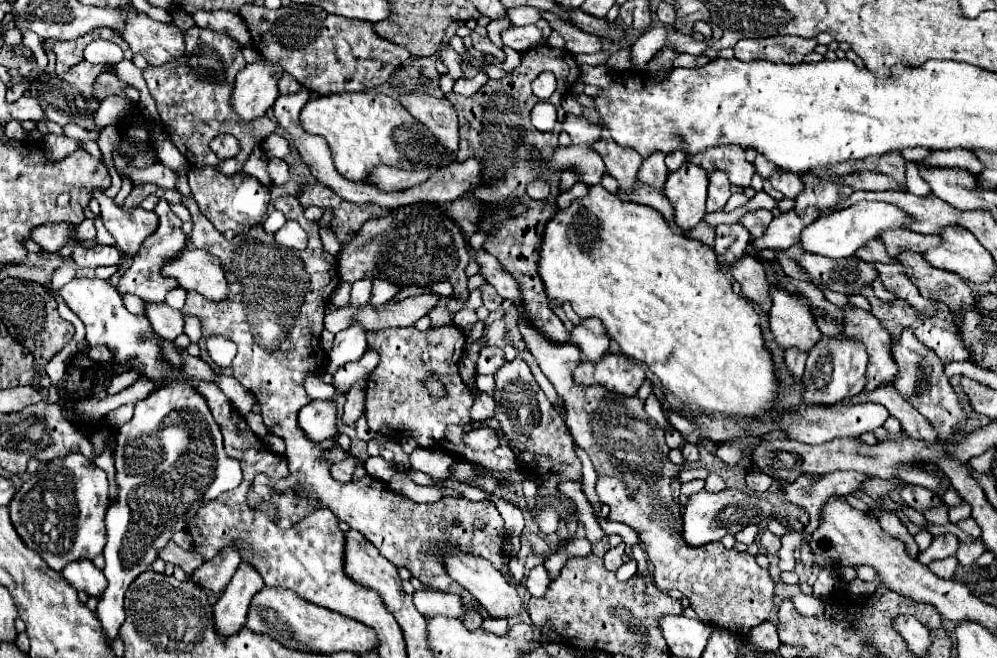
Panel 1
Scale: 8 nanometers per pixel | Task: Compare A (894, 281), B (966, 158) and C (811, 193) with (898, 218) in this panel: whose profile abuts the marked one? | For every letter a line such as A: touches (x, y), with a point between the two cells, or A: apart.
A: apart
B: apart
C: touches (829, 212)

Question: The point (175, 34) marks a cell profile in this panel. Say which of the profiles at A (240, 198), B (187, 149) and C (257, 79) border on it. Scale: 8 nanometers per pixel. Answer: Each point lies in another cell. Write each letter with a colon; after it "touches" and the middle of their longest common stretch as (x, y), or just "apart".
A: apart
B: touches (184, 47)
C: apart

